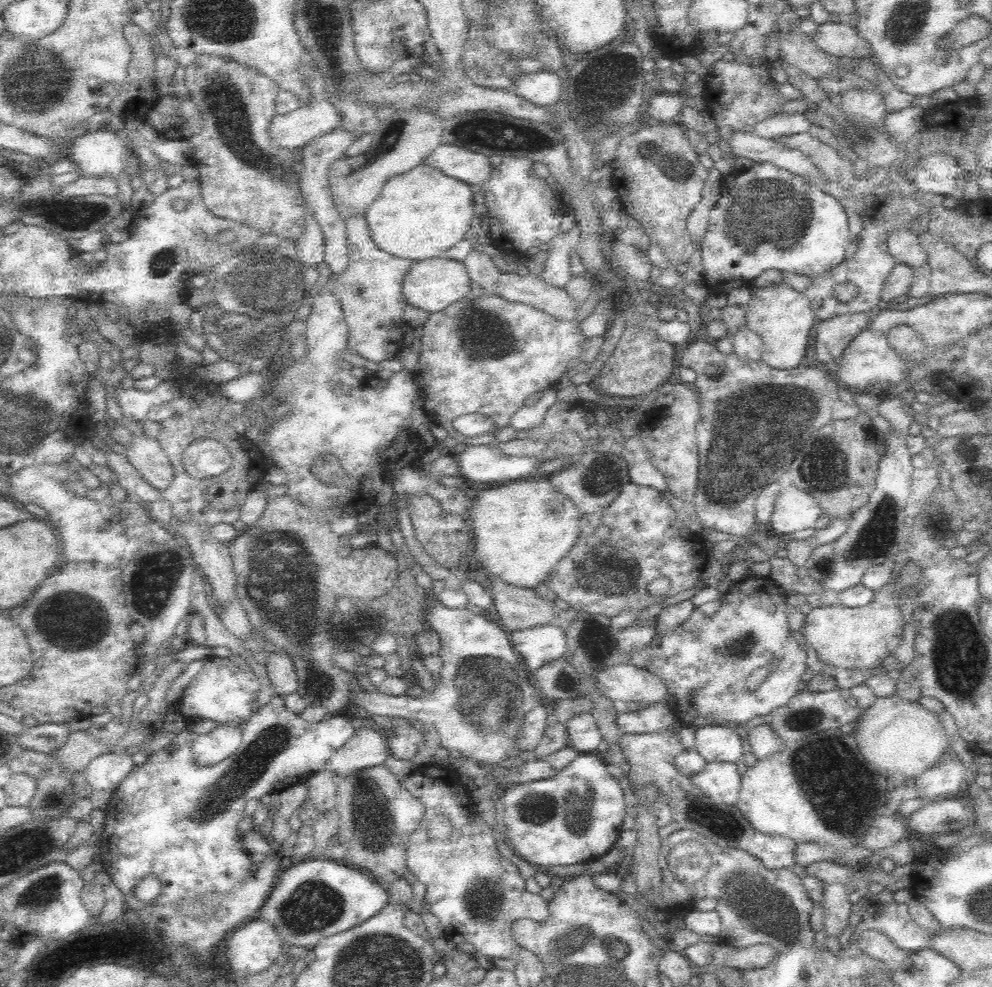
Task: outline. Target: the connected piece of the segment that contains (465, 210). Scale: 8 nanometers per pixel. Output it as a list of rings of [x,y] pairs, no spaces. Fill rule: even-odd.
[[[426,163],[400,176],[387,182],[374,204],[364,211],[372,240],[380,250],[401,259],[421,261],[444,256],[446,250],[464,240],[470,229],[475,214],[470,185]]]

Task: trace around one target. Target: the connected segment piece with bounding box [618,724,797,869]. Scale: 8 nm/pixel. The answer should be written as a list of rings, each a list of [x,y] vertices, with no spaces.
[[[673,724],[658,730],[658,732],[646,732],[644,734],[623,734],[619,739],[619,746],[624,757],[628,759],[628,772],[626,776],[631,782],[640,787],[653,784],[658,786],[658,793],[668,799],[672,807],[672,820],[678,822],[682,829],[690,829],[716,841],[721,847],[739,848],[746,850],[752,856],[760,859],[766,868],[795,868],[795,848],[797,843],[790,837],[778,834],[762,834],[756,830],[742,816],[737,805],[715,803],[712,799],[702,794],[691,781],[691,777],[682,774],[676,768],[676,758],[685,748],[680,743],[680,737],[674,733]]]

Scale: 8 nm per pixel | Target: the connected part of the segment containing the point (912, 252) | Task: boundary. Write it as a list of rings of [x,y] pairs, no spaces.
[[[897,228],[887,236],[887,250],[896,263],[904,263],[914,268],[927,263],[920,235],[913,234],[907,228]]]

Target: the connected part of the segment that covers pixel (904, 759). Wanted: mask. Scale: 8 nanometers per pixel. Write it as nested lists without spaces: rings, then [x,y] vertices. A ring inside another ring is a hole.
[[[892,695],[877,697],[870,708],[867,708],[856,721],[853,736],[856,736],[858,748],[864,758],[874,764],[882,776],[892,776],[894,780],[905,783],[914,780],[947,752],[948,737],[938,719],[938,714],[930,711],[919,702]]]

